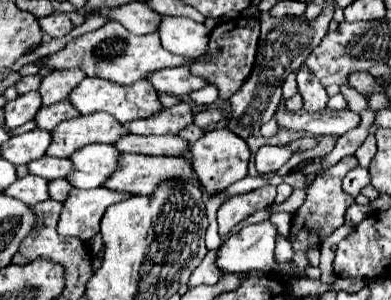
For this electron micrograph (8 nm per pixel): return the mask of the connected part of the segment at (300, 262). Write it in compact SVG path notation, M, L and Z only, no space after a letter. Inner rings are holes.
M347 156L343 158L339 164L327 168L325 172L321 172L307 188L307 198L303 202L303 206L293 214L291 220L291 230L289 230L289 242L293 246L293 264L295 264L295 276L303 278L305 274L301 274L301 270L305 270L309 266L309 258L307 258L307 250L309 248L321 248L321 244L331 236L331 232L335 228L339 228L345 222L345 212L347 208L355 202L353 196L345 194L341 188L341 180L345 178L345 174L357 166L357 158L355 156Z

